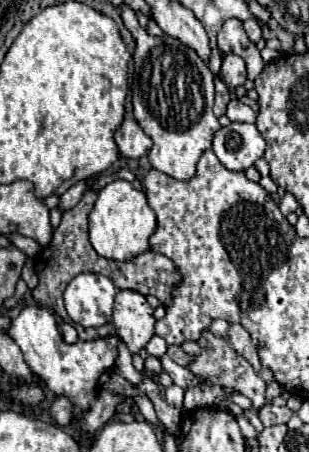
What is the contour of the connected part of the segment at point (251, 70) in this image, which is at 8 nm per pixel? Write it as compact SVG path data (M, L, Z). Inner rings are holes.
M231 18L223 24L223 28L217 34L217 46L223 54L237 54L245 60L247 64L247 76L249 80L255 80L259 76L259 72L263 70L265 62L261 60L261 54L257 50L257 46L247 38L243 26L239 20Z

